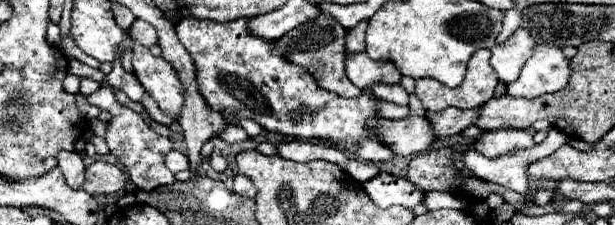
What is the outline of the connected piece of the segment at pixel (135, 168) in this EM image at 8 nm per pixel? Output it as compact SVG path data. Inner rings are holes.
M100 87L87 99L94 106L112 112L112 120L108 122L108 134L104 138L106 138L106 142L110 146L110 152L126 166L126 172L130 174L130 178L134 180L134 184L138 188L154 190L158 186L164 186L164 184L170 184L170 182L176 180L174 174L164 164L164 156L174 148L172 140L168 140L164 136L158 136L154 130L150 130L140 114L136 114L134 110L122 106L115 99L110 87Z

